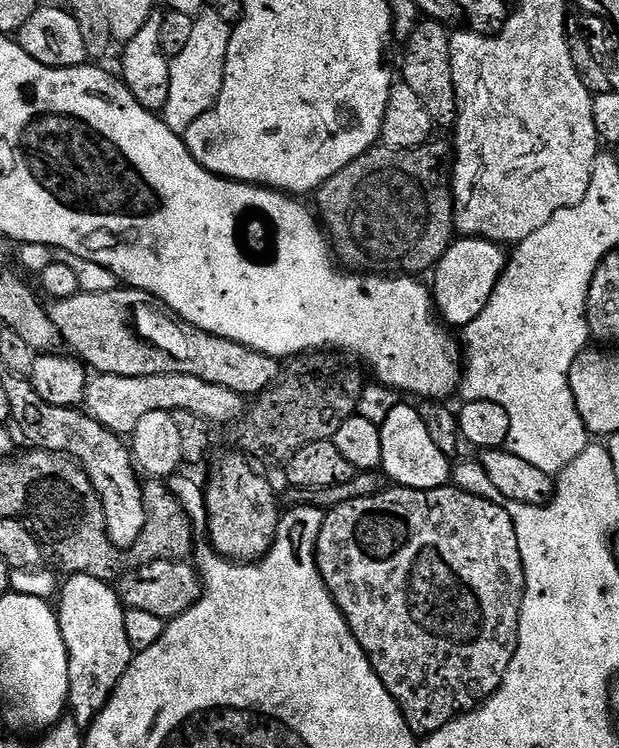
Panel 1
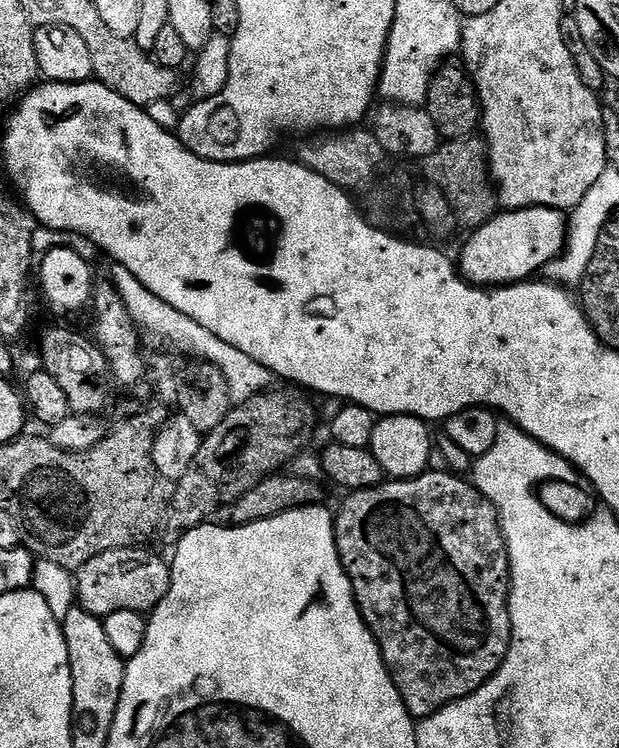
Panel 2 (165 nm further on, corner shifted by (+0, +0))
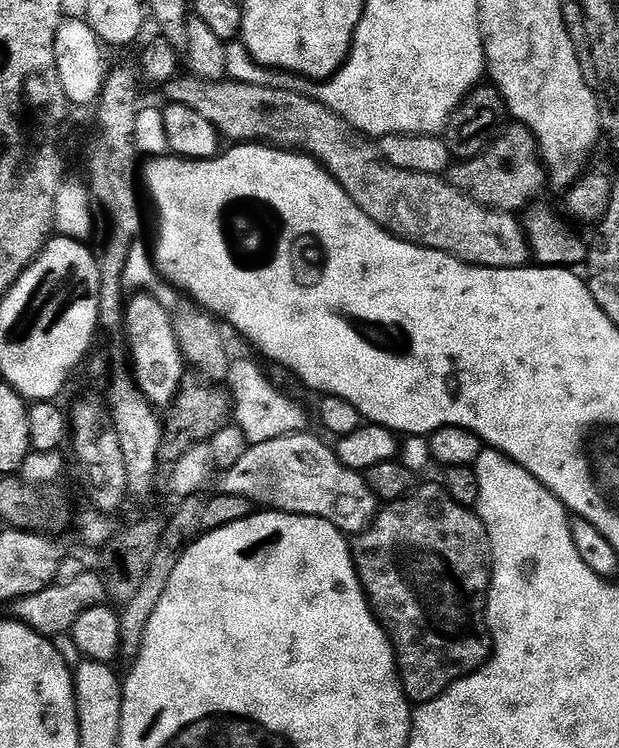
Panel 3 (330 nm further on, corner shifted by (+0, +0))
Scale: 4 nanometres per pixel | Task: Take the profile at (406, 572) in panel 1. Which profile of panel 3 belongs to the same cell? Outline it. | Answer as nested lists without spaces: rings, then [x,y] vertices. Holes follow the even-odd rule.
[[[439,483],[428,484],[425,488],[420,486],[415,489],[413,495],[404,500],[384,504],[372,519],[371,526],[365,532],[359,533],[355,540],[351,545],[352,560],[356,563],[360,585],[364,588],[364,594],[372,606],[376,621],[383,626],[388,641],[396,649],[396,671],[400,673],[400,684],[413,705],[419,706],[438,698],[451,684],[472,672],[477,672],[488,663],[488,658],[492,655],[492,636],[488,632],[488,588],[492,585],[492,547],[488,541],[486,526],[473,509],[464,508],[458,502],[454,502],[454,498],[450,498],[450,494],[445,492]]]

